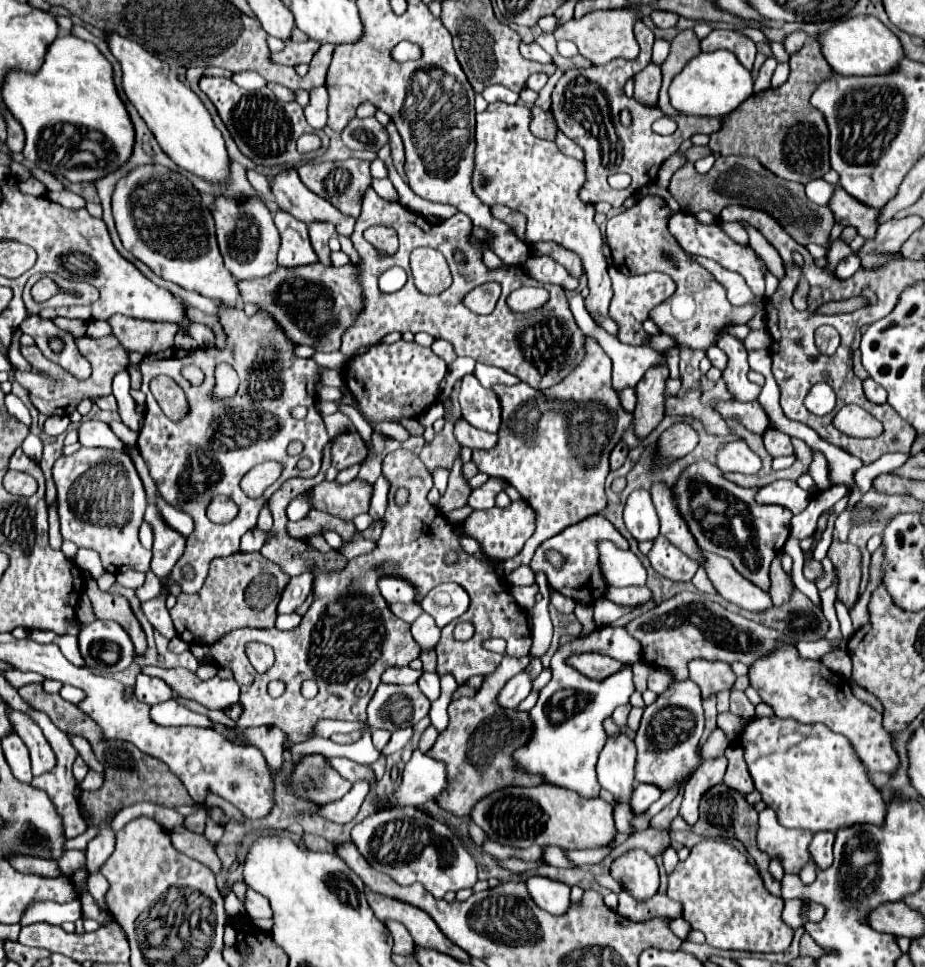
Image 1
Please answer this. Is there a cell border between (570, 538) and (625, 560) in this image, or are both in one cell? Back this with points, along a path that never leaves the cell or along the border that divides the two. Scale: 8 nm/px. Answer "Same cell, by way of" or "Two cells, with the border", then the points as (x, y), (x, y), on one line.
Two cells, with the border (606, 586), (599, 565), (598, 540), (609, 540), (620, 548), (629, 550)

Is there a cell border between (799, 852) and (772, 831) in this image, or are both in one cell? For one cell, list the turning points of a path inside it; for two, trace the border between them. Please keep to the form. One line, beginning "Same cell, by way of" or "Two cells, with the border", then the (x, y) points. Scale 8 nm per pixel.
Same cell, by way of (783, 846)

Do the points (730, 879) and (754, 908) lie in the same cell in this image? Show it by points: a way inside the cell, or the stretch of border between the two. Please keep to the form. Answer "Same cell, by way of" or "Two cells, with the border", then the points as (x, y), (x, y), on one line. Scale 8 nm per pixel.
Same cell, by way of (742, 894)

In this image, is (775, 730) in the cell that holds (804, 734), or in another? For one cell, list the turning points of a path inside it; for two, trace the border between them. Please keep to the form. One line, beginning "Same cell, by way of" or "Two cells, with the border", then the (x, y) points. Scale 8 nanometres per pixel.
Same cell, by way of (774, 746)

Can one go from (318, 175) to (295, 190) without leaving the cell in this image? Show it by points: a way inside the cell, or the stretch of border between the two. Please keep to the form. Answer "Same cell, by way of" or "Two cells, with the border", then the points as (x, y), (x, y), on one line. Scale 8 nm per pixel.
Two cells, with the border (297, 168), (301, 181), (313, 193), (326, 199), (339, 211), (345, 213), (345, 215), (356, 218)

